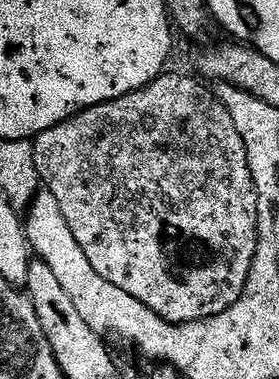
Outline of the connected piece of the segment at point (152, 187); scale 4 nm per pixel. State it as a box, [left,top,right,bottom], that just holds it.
[33,75,259,324]

